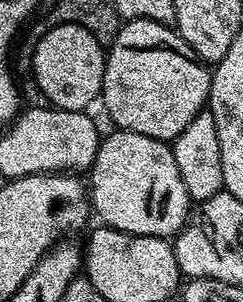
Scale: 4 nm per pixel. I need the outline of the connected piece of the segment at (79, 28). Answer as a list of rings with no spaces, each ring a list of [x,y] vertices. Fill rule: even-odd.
[[[57,23],[50,26],[48,32],[36,43],[36,52],[32,55],[32,71],[36,74],[36,83],[51,106],[62,111],[88,111],[91,103],[101,98],[104,89],[105,48],[100,48],[96,35],[83,23]]]

